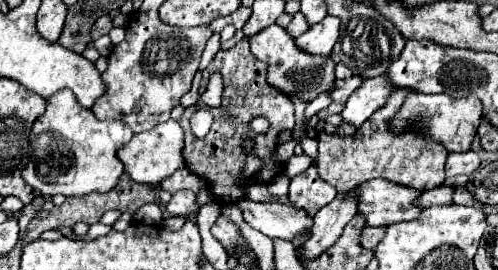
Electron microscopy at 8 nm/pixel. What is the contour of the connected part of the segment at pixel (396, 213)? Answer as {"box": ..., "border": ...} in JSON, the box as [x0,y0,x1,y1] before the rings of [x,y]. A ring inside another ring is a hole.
{"box":[359,179,421,227],"border":[[[369,179],[359,189],[359,213],[365,215],[367,225],[381,227],[401,221],[411,221],[421,215],[421,207],[415,205],[421,191],[403,187],[385,179]]]}

